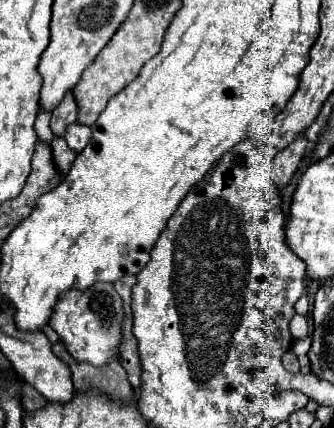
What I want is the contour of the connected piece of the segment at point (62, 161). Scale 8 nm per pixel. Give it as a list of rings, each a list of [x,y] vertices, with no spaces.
[[[54,138],[50,146],[52,146],[52,160],[54,160],[54,166],[56,166],[58,174],[64,176],[64,174],[70,170],[70,164],[74,162],[76,154],[66,148],[64,138]]]

